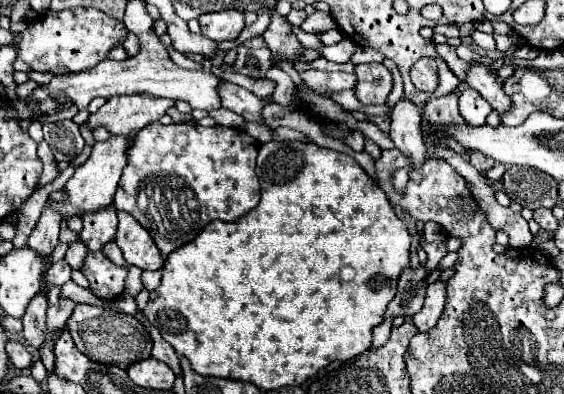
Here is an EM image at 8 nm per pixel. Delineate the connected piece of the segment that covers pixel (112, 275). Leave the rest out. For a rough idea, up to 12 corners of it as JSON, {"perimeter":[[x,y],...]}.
{"perimeter":[[102,252],[86,256],[82,274],[98,298],[118,298],[128,270]]}

